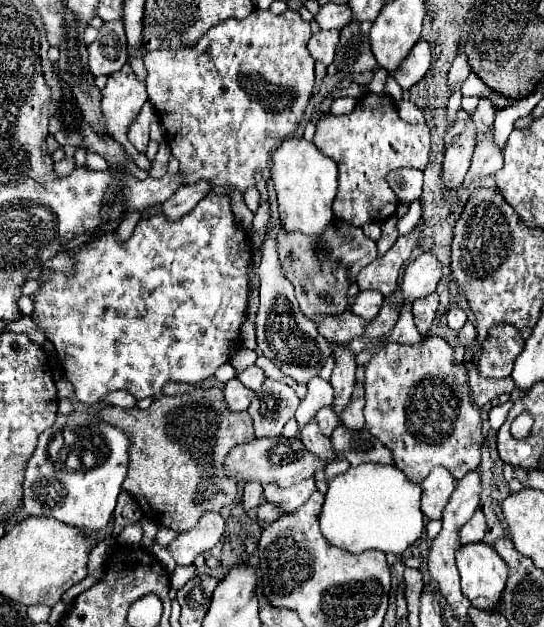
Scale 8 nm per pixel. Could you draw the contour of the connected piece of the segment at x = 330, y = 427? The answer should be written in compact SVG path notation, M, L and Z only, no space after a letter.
M331 406L321 408L315 418L317 418L317 422L319 422L319 426L321 426L321 432L323 432L325 436L331 436L331 432L339 426L339 416L333 412Z

